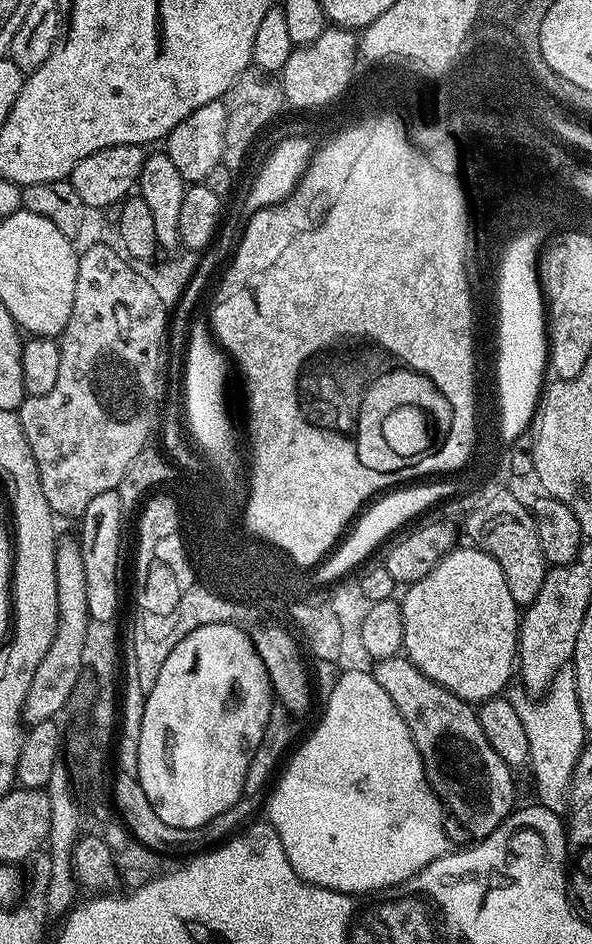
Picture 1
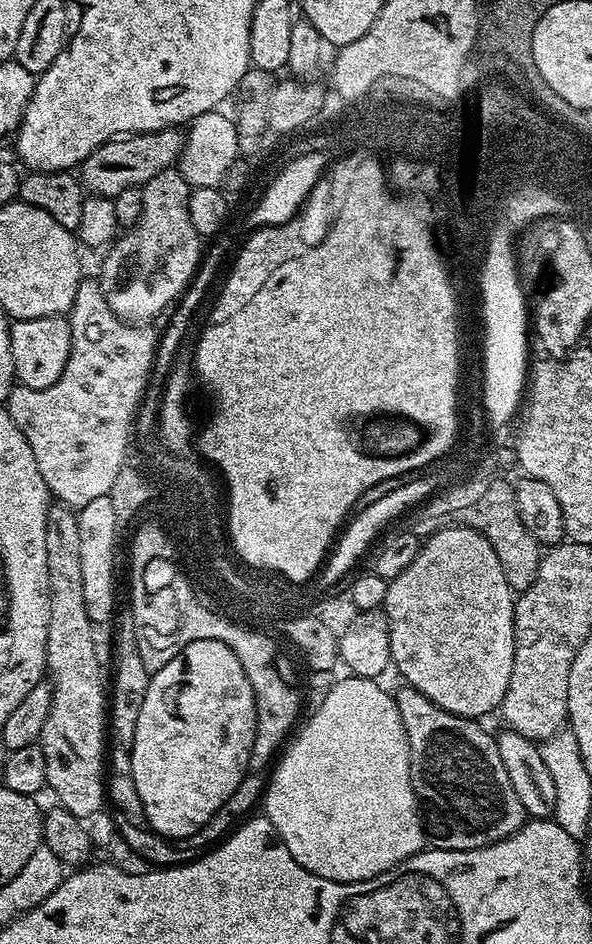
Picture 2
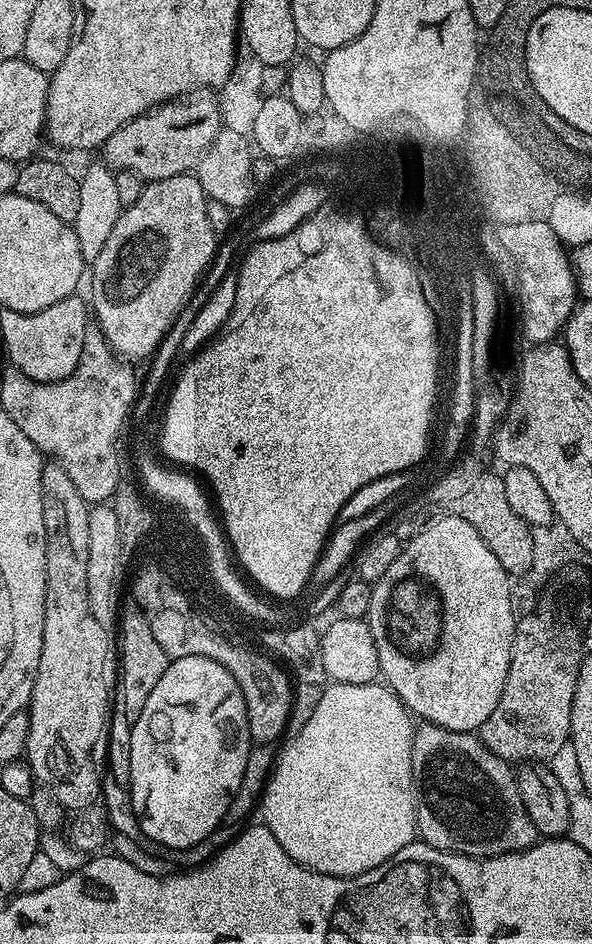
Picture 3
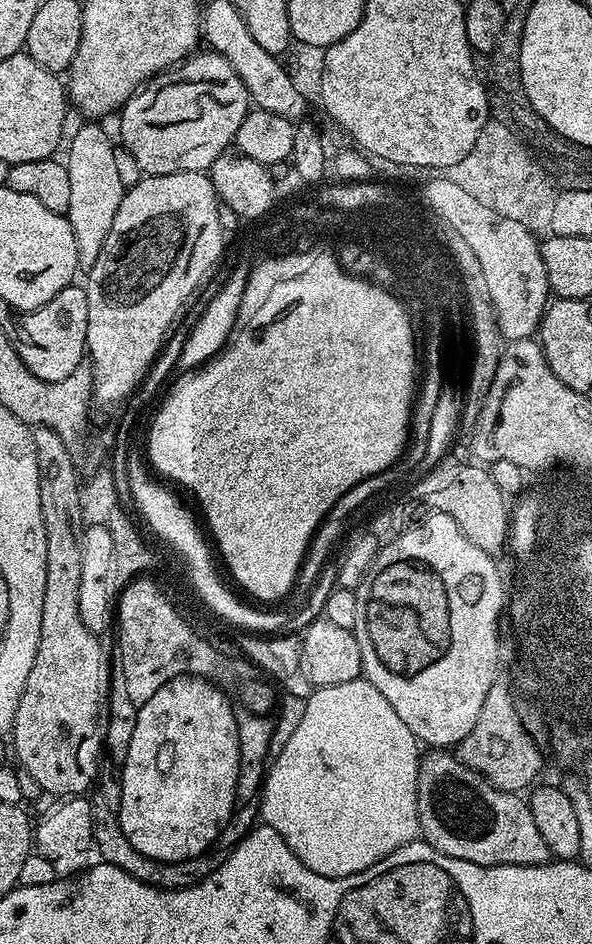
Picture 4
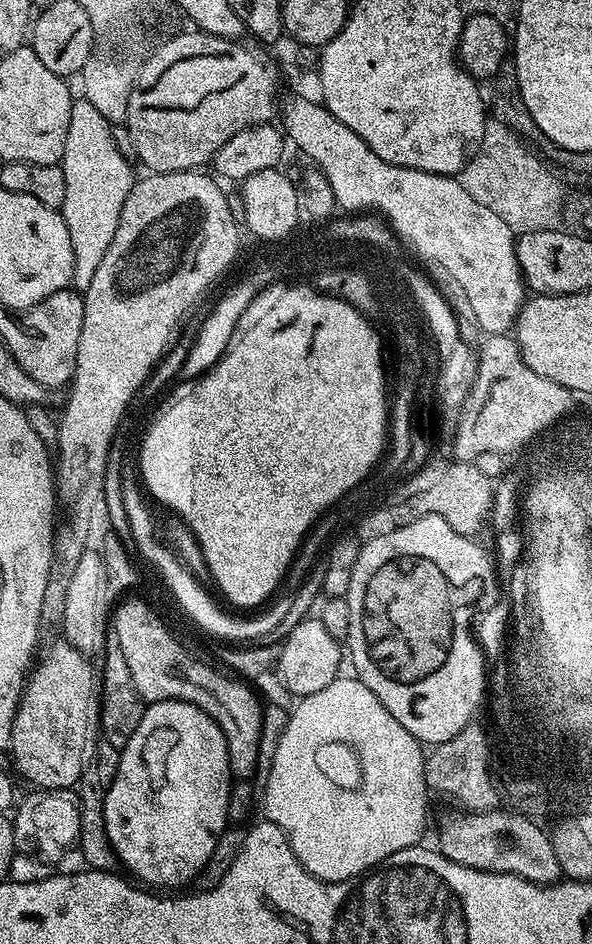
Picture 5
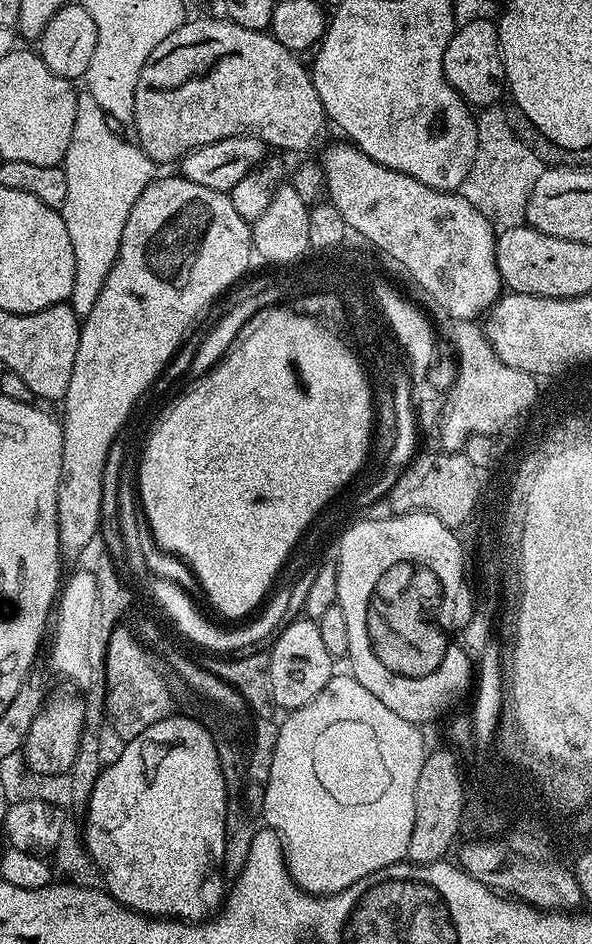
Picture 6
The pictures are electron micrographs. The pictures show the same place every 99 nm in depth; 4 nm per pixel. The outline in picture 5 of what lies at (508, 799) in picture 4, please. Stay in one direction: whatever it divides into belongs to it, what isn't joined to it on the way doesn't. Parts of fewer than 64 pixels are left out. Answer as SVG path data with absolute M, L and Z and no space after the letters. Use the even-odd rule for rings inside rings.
M464 810L461 813L461 816L446 817L440 824L438 851L450 858L450 862L483 872L525 876L535 884L554 884L561 879L551 835L545 829L543 832L535 819L511 810Z

